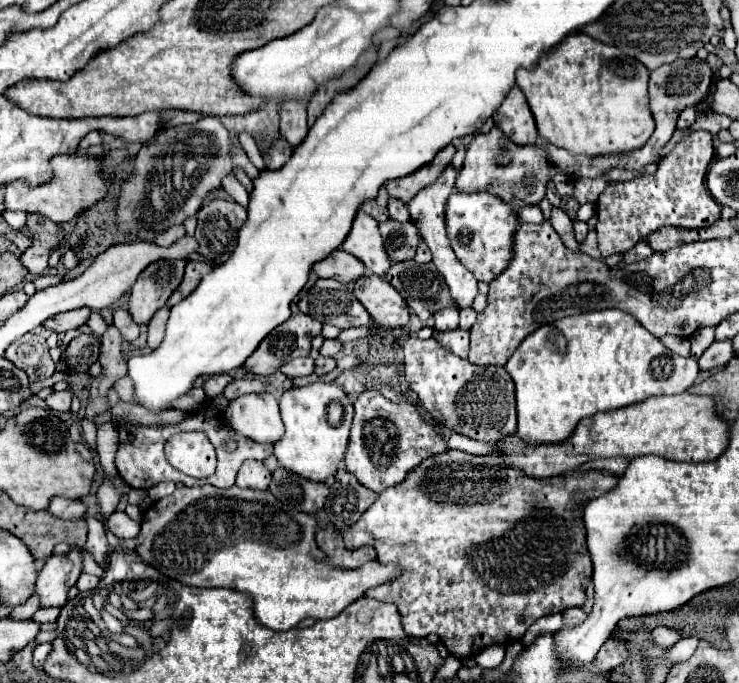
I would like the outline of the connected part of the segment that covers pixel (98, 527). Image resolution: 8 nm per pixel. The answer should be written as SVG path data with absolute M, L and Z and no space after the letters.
M87 518L87 528L89 528L89 538L87 538L85 550L89 550L91 558L103 568L107 562L107 554L109 554L109 542L105 536L105 528L101 520L97 518Z

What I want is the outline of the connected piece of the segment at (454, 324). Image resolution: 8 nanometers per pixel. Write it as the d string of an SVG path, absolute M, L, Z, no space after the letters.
M443 308L433 318L435 318L435 330L457 330L459 328L459 320L457 320L457 310L455 308L447 308L447 310Z

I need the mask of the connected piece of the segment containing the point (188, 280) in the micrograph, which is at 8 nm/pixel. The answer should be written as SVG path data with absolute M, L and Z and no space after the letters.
M187 262L183 282L181 282L181 284L179 284L179 288L175 290L175 294L169 298L167 308L175 306L179 300L187 298L187 296L189 296L189 294L199 286L201 278L203 278L205 274L209 274L211 270L213 270L213 266L211 266L211 264L207 264L207 262Z

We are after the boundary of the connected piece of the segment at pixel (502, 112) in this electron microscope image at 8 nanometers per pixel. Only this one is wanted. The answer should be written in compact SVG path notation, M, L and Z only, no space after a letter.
M513 86L513 90L505 96L503 104L493 114L493 120L495 120L495 126L515 144L537 142L539 134L535 128L535 120L519 86Z

